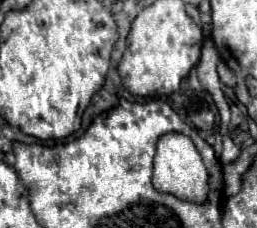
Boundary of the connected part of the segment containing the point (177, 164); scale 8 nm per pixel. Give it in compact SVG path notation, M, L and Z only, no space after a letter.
M167 133L157 143L155 167L153 167L153 187L163 193L171 193L187 201L207 199L207 169L197 153L193 141L183 133Z

